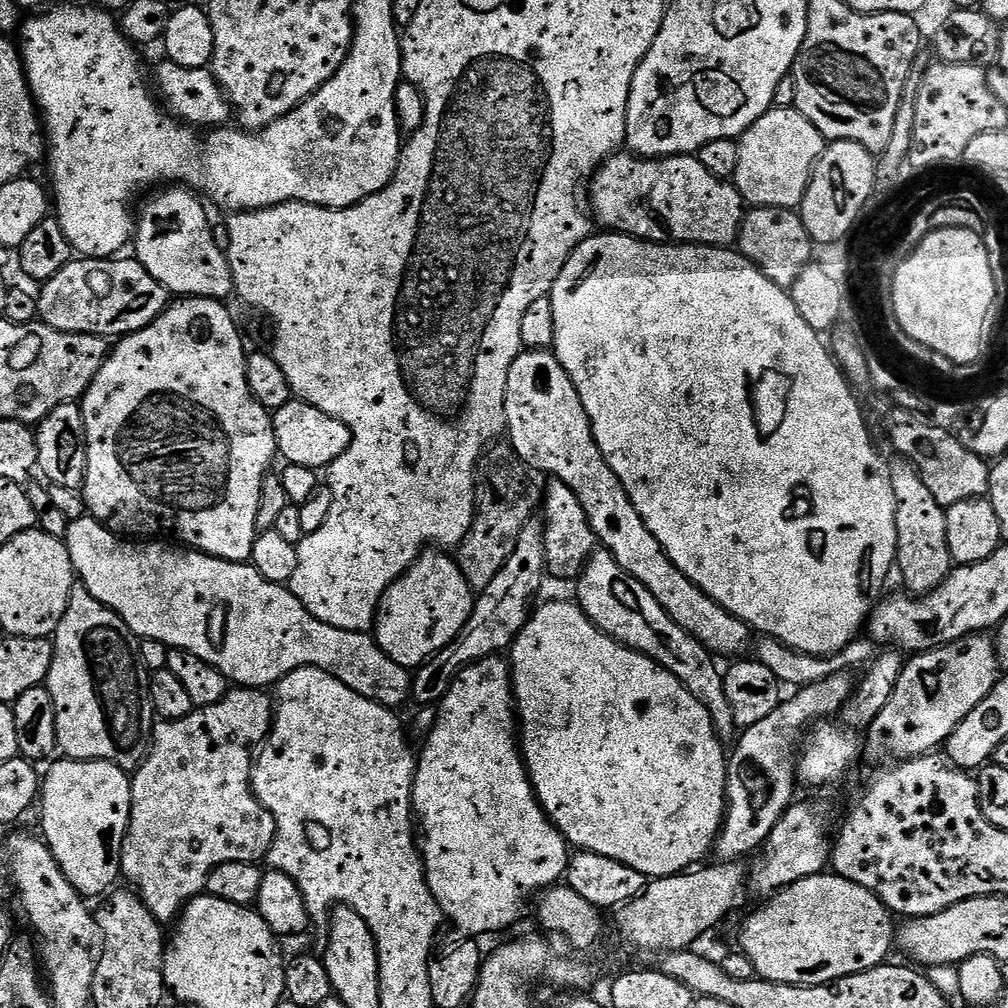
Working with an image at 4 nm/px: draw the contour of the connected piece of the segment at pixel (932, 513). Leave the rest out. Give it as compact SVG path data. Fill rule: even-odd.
M896 462L896 465L891 465L890 475L892 477L892 485L894 486L894 498L896 499L896 529L898 530L898 542L896 543L896 563L895 567L898 569L898 576L904 579L904 584L909 593L913 597L919 598L922 596L929 596L932 592L935 592L941 586L944 585L944 580L947 579L948 575L952 572L954 567L954 561L950 554L950 546L946 542L946 518L948 513L944 507L938 502L934 502L934 494L930 494L930 490L926 490L926 482L922 482L922 478L912 469L912 465L907 462Z

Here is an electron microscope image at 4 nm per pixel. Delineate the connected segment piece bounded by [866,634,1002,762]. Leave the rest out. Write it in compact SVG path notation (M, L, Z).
M966 636L955 644L913 655L905 663L882 714L867 729L868 744L876 756L893 756L893 761L914 760L943 745L978 702L990 694L1001 675L1000 658L993 637Z

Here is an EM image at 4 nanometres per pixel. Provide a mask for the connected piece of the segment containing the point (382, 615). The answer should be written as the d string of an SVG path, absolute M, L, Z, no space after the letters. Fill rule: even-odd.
M440 550L425 551L408 567L407 572L399 576L384 592L380 606L376 610L374 625L376 642L386 655L394 658L394 662L398 662L409 670L415 670L455 641L456 635L460 633L464 628L464 623L470 618L473 603L473 590L466 582L455 559Z

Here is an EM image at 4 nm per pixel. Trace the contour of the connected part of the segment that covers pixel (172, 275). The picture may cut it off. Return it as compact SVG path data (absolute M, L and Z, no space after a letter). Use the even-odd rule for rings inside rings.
M172 186L169 192L156 196L144 209L139 209L138 219L134 224L134 248L136 244L135 259L176 298L186 296L205 296L211 300L227 301L233 295L232 271L228 265L225 249L216 245L212 233L212 224L208 220L208 212L204 209L205 201L199 200L195 191L184 186Z

